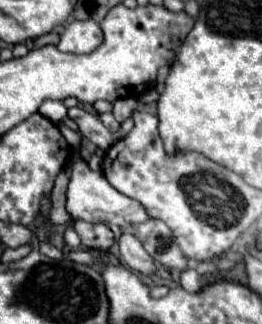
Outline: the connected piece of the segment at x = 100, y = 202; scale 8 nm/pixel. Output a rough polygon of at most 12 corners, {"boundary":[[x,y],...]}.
{"boundary":[[77,159],[67,185],[65,243],[73,221],[127,227],[147,221],[137,201]]}

